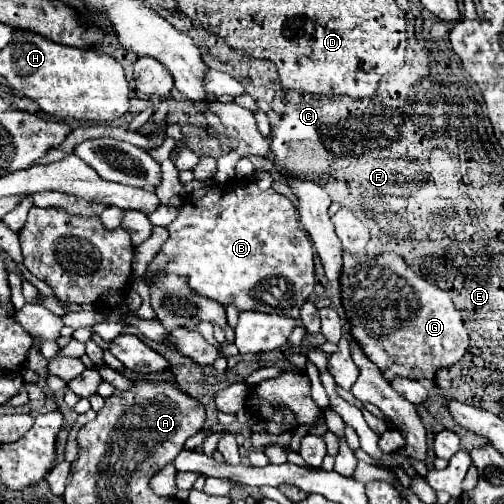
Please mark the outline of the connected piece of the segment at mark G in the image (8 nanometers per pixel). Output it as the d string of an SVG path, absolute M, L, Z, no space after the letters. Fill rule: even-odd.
M343 252L341 296L353 324L353 338L363 346L367 358L379 366L385 380L395 376L435 378L439 368L453 366L469 346L469 334L449 294L417 276L395 252L375 258ZM373 306L377 306L377 312L363 312Z

